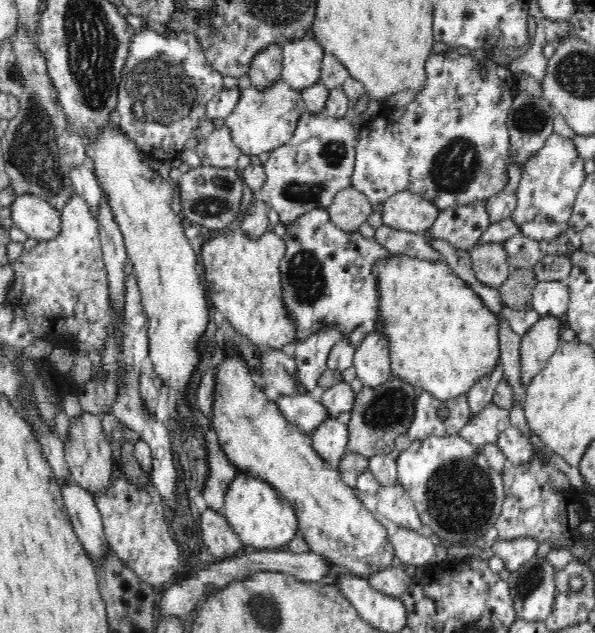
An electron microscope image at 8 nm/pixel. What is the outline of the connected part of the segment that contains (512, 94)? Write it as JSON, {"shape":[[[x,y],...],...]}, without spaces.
{"shape":[[[452,51],[452,52],[440,52],[437,55],[430,55],[429,59],[425,63],[425,84],[421,90],[415,95],[414,103],[410,103],[408,107],[400,109],[396,113],[396,119],[394,119],[394,111],[390,111],[388,107],[382,111],[380,117],[370,123],[370,127],[364,129],[361,128],[362,133],[359,133],[358,143],[355,151],[355,167],[352,174],[352,186],[358,191],[366,194],[370,203],[383,203],[391,195],[398,193],[399,191],[411,191],[412,193],[421,195],[424,199],[427,199],[430,203],[433,203],[437,208],[441,210],[446,208],[455,208],[458,206],[470,206],[476,202],[486,202],[492,195],[498,194],[500,191],[508,185],[508,153],[511,150],[511,139],[508,134],[508,126],[506,122],[508,114],[510,113],[512,102],[519,93],[518,90],[518,78],[517,74],[513,74],[509,71],[508,67],[496,65],[490,59],[474,59],[470,53],[465,51]]]}

